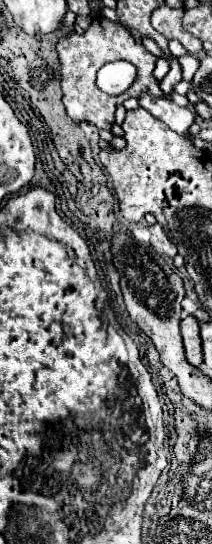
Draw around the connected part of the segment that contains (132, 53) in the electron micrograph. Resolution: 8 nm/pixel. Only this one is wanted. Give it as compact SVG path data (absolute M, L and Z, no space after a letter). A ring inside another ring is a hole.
M92 19L90 27L78 35L70 35L62 41L58 41L56 45L58 49L58 55L60 55L60 75L62 75L62 103L66 107L66 113L76 121L88 121L92 125L96 125L98 129L110 129L112 123L114 123L114 107L124 103L126 99L132 97L138 98L138 95L142 91L148 91L156 97L165 96L159 87L159 81L156 81L154 77L154 67L156 67L156 57L152 53L148 53L144 49L144 45L132 37L132 33L128 33L122 25L118 23L112 23L108 19ZM108 61L128 61L132 63L136 69L138 69L138 75L136 75L136 81L130 85L128 91L124 91L120 97L110 97L106 93L102 93L96 85L96 73L98 69L108 63Z

